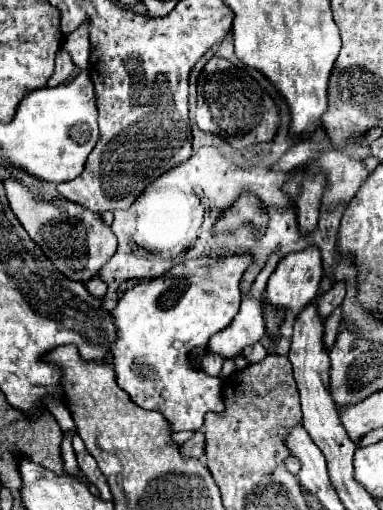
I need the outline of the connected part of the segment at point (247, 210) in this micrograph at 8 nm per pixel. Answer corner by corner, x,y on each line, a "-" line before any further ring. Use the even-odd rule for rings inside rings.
242,194
238,198
238,202
226,210
222,214
222,220
218,220
218,226
216,226
216,232
230,232
230,230
236,230
240,224
244,222
252,222
258,232
262,234
264,228
266,228
266,222
268,222
268,216
266,212
262,210
262,206
258,204
258,200
254,196
248,196
248,194

